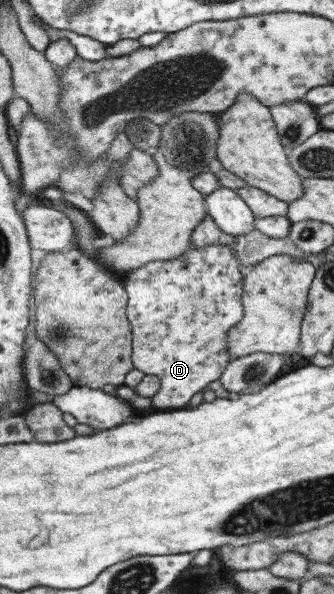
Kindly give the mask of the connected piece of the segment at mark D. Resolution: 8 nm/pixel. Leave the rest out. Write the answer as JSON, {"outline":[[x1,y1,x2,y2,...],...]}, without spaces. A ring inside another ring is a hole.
{"outline":[[190,243,188,249,183,251,178,257,166,260,148,262,134,269,126,275,126,279,122,284,127,295,127,304,125,305,125,314,131,327,131,362,134,369,141,371,146,375,154,375,159,379,158,391,151,397,151,406,158,408,160,411,168,409,176,410,187,407,190,398,197,394,198,391,204,389,210,382,219,379,220,374,229,362,228,353,226,353,227,331,235,323,238,323,243,316,243,307,241,302,243,274,247,268,241,267,239,259,235,256,235,251,231,250,227,245,217,243,208,244,201,248,195,248]]}

